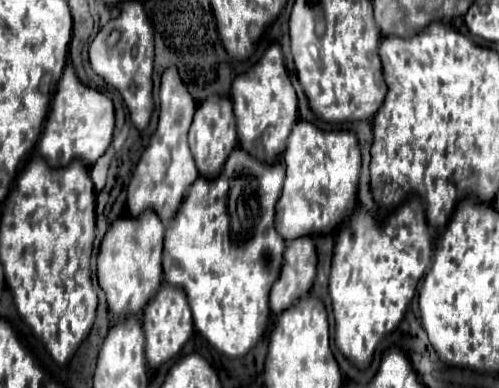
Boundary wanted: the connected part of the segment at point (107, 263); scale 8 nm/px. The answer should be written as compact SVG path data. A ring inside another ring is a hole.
M145 210L139 218L119 218L105 234L97 258L97 280L107 294L107 306L113 318L125 320L129 316L139 316L149 304L149 298L153 298L153 294L159 290L163 282L163 232L165 228L157 214Z

